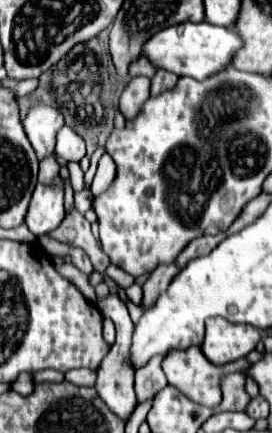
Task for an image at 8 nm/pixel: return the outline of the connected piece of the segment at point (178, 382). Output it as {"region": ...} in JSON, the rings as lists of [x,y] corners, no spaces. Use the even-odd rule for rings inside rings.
{"region":[[[189,347],[185,351],[173,351],[171,355],[167,355],[167,359],[163,359],[163,373],[167,375],[167,381],[171,385],[175,385],[189,399],[193,399],[193,401],[197,401],[201,405],[207,405],[207,407],[215,407],[221,401],[221,389],[219,389],[221,373],[245,371],[251,365],[253,363],[247,357],[243,357],[243,359],[237,359],[233,363],[227,363],[223,367],[217,367],[209,359],[205,359],[205,355],[201,353],[199,347]]]}

